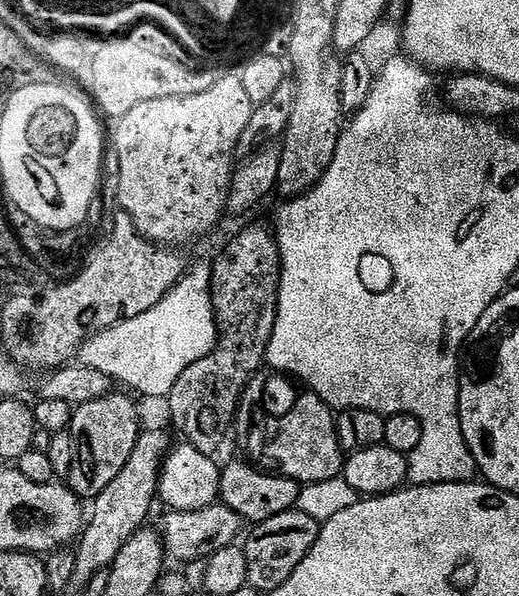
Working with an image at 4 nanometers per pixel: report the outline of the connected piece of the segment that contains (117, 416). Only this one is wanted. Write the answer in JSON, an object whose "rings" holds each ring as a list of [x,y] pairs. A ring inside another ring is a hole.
{"rings":[[[110,393],[101,399],[96,399],[90,403],[84,403],[82,407],[76,408],[73,412],[73,422],[71,424],[72,434],[77,441],[77,462],[76,466],[81,467],[81,476],[77,479],[75,490],[78,496],[96,497],[119,477],[123,465],[135,453],[137,438],[142,433],[143,424],[137,416],[137,407],[128,399],[130,396]]]}

